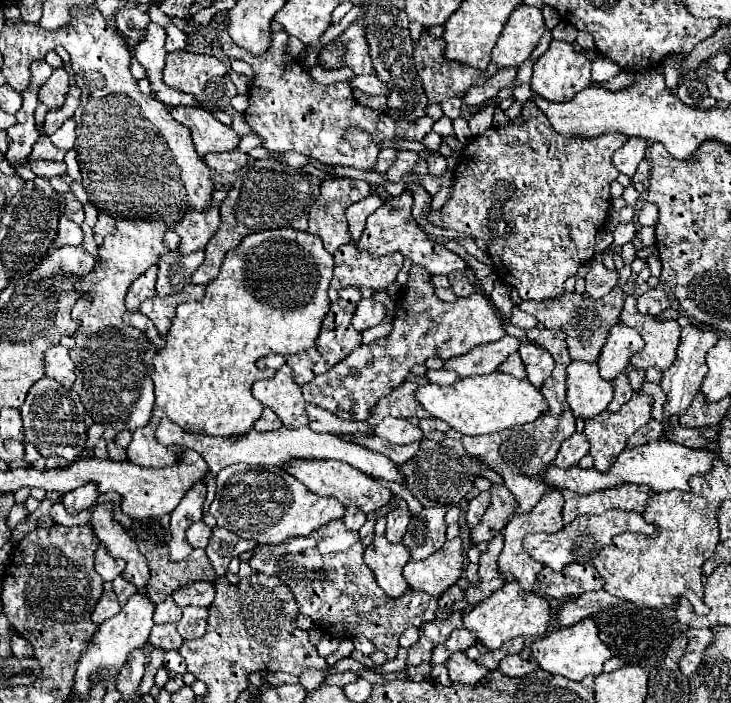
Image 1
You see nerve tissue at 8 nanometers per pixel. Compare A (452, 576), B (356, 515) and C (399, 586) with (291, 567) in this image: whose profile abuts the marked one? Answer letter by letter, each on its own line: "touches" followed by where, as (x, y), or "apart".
A: touches (425, 591)
B: touches (346, 527)
C: touches (376, 581)

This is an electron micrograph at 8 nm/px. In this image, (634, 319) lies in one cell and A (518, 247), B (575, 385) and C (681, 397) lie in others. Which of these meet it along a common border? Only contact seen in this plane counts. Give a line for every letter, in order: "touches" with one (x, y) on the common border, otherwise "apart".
A: apart
B: apart
C: touches (676, 351)

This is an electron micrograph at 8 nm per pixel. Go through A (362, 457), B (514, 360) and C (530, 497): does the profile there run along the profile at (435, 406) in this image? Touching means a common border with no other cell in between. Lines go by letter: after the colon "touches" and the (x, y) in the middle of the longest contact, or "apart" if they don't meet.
A: apart
B: touches (511, 374)
C: touches (517, 424)

